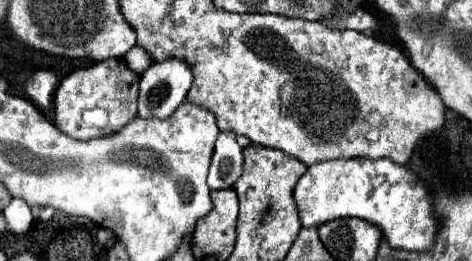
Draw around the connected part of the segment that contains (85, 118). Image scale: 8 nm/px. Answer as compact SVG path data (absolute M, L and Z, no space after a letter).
M108 59L86 69L72 71L54 95L54 125L72 139L90 141L118 133L136 117L138 75L130 73L122 59Z

